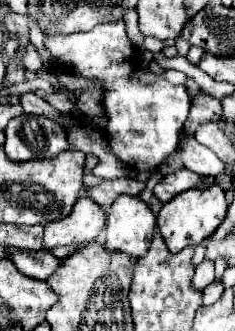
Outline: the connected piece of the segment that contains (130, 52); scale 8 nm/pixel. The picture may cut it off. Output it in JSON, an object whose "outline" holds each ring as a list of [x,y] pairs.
{"outline":[[[122,20],[98,24],[78,34],[44,34],[44,48],[60,62],[62,72],[80,78],[96,78],[94,84],[102,90],[106,138],[120,160],[138,170],[156,170],[178,150],[190,110],[188,90],[186,86],[174,86],[166,80],[142,84],[132,78],[138,68],[138,52],[128,40]]]}

